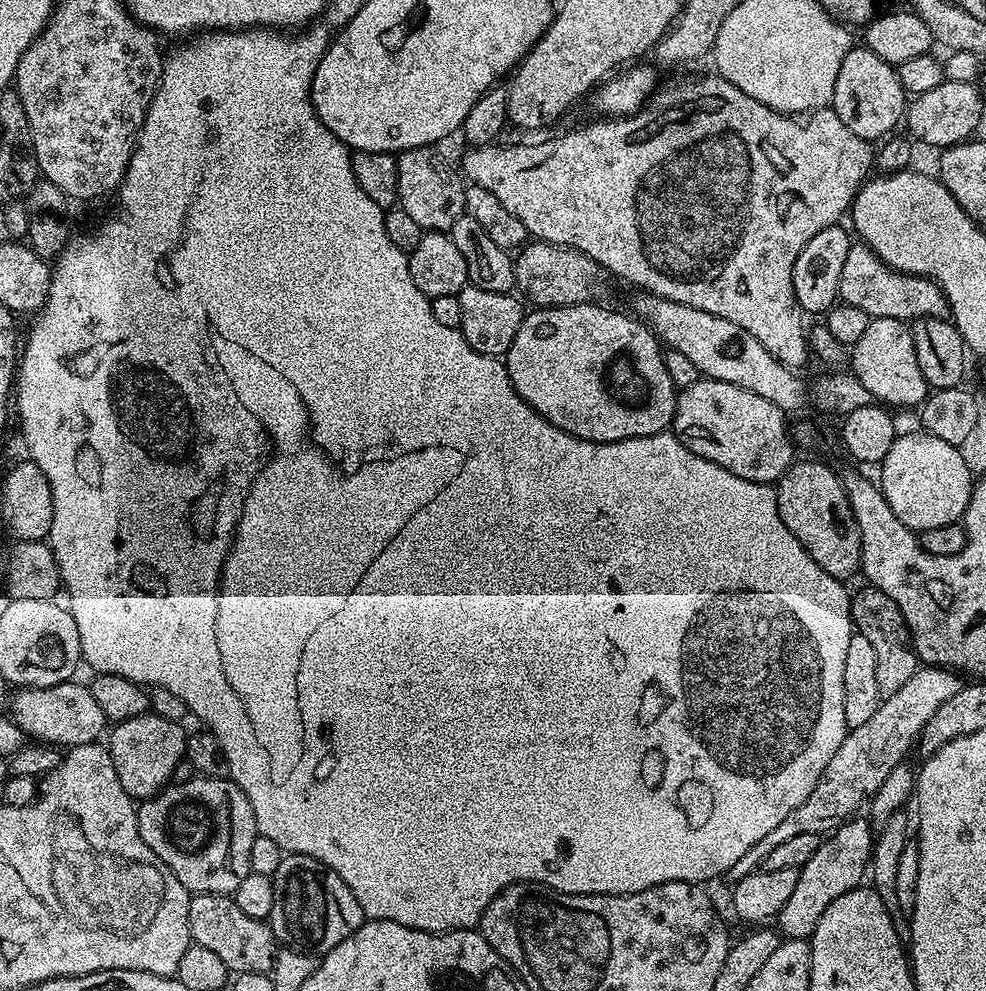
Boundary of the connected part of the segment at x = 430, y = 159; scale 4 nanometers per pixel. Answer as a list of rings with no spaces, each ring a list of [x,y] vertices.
[[[432,146],[411,148],[396,156],[398,194],[400,195],[398,204],[399,207],[406,210],[406,214],[410,214],[410,218],[414,218],[414,222],[418,222],[418,226],[424,228],[425,232],[448,232],[454,226],[454,222],[458,222],[458,218],[465,215],[464,190],[466,184],[462,179],[461,173],[457,169],[456,173],[436,151],[437,149]]]

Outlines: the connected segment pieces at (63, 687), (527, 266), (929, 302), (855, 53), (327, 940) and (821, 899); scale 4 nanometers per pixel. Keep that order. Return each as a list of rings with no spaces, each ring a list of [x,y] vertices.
[[[70,679],[58,686],[19,689],[10,700],[11,720],[33,741],[64,750],[97,743],[106,732],[102,709],[94,702],[91,687],[87,683],[76,683],[75,679]]]
[[[529,243],[515,253],[514,263],[519,295],[529,296],[533,305],[541,308],[561,308],[599,301],[604,287],[610,281],[609,273],[598,262],[594,262],[577,248],[560,248],[557,244]]]
[[[863,242],[853,243],[846,254],[846,262],[842,265],[839,299],[850,306],[858,306],[858,310],[866,310],[869,318],[894,318],[912,322],[917,318],[933,316],[942,320],[950,312],[948,299],[935,280],[896,272],[883,264]]]
[[[853,46],[846,58],[842,58],[842,67],[834,81],[834,98],[830,107],[851,132],[858,134],[858,138],[880,142],[895,133],[892,131],[896,123],[905,119],[906,93],[893,65],[878,58],[878,54],[869,48]]]
[[[285,855],[272,877],[272,885],[274,910],[270,927],[272,935],[285,948],[308,952],[319,958],[334,950],[338,942],[346,942],[346,938],[366,922],[362,906],[358,906],[358,898],[354,898],[350,886],[346,886],[334,870],[309,856]]]
[[[860,819],[844,821],[835,832],[821,839],[814,858],[810,858],[810,862],[800,868],[798,886],[794,886],[794,894],[790,894],[786,906],[782,906],[774,921],[781,937],[789,940],[808,940],[816,928],[818,918],[826,914],[826,906],[830,906],[834,898],[842,898],[842,894],[865,883],[870,872],[874,831],[867,819]]]

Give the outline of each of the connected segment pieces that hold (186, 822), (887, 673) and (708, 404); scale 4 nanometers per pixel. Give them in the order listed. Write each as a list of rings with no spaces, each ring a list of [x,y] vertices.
[[[192,778],[181,784],[173,783],[150,800],[139,805],[136,817],[142,842],[170,866],[174,878],[182,882],[189,893],[209,892],[215,896],[234,894],[238,890],[238,882],[246,878],[252,871],[250,866],[250,846],[254,846],[257,836],[254,810],[250,810],[250,802],[243,790],[230,778],[209,780]]]
[[[863,586],[851,593],[852,623],[855,631],[866,637],[874,649],[877,667],[878,690],[881,697],[895,694],[915,674],[918,667],[916,649],[912,647],[912,635],[908,632],[906,622],[902,618],[902,610],[882,590],[871,586]]]
[[[699,378],[688,388],[679,389],[671,431],[694,454],[730,470],[730,474],[750,482],[775,485],[794,463],[794,442],[784,419],[784,409],[767,398],[750,394],[750,390],[730,382]]]

